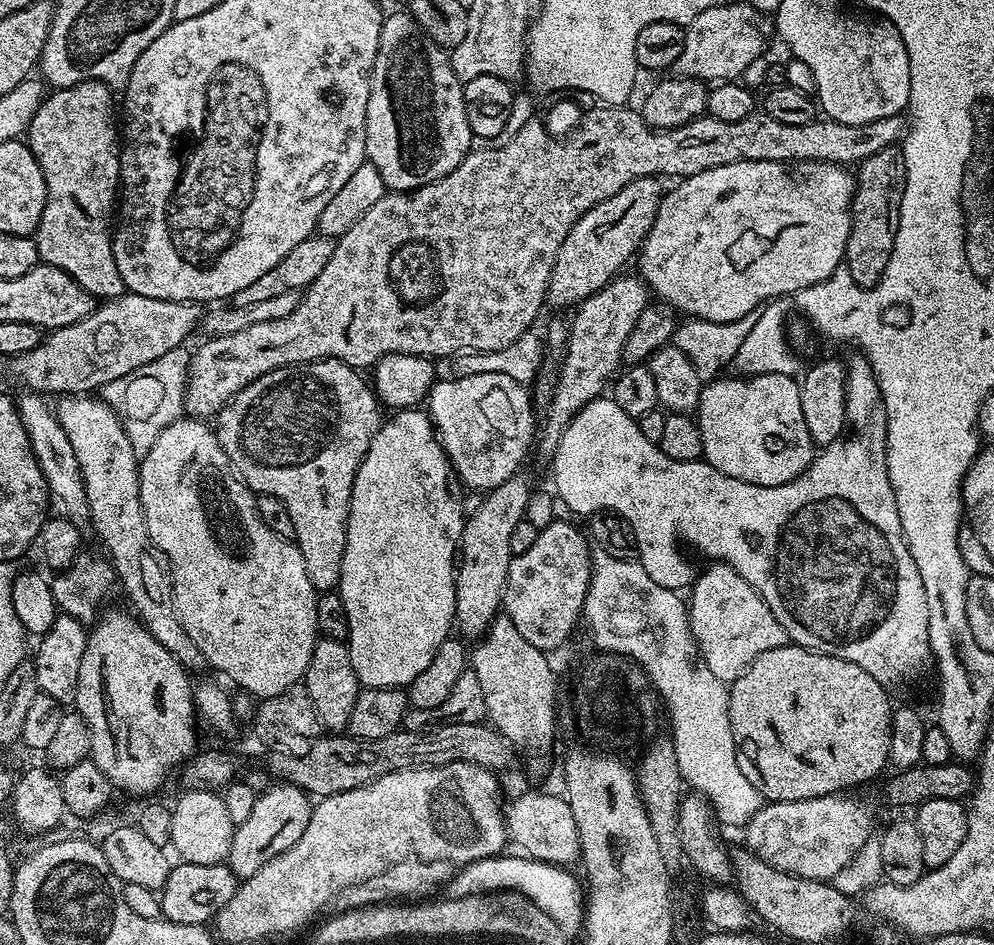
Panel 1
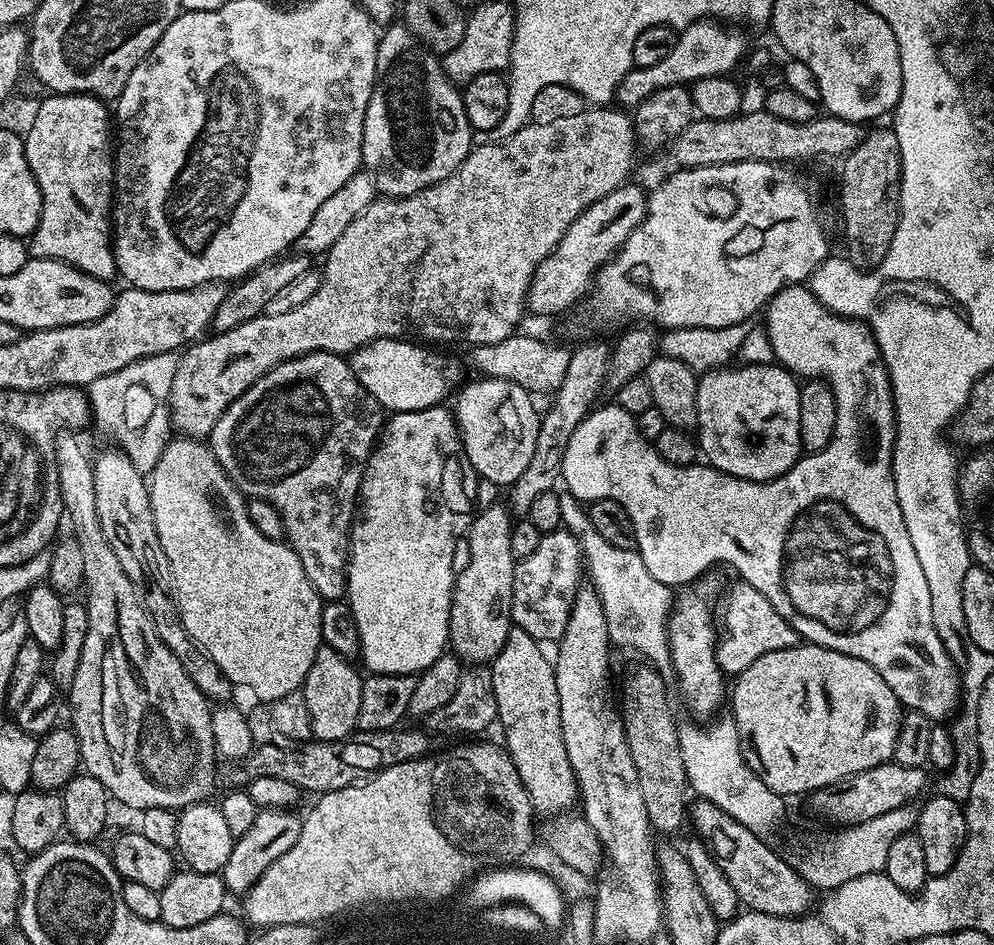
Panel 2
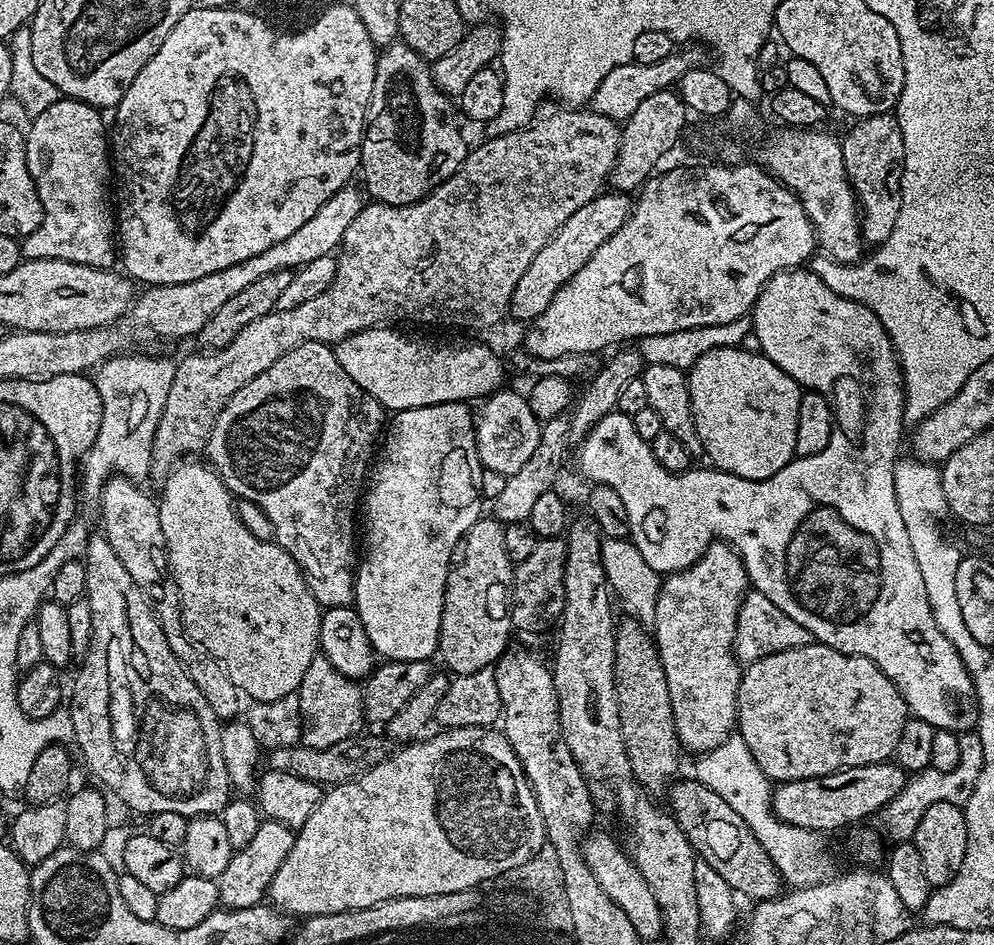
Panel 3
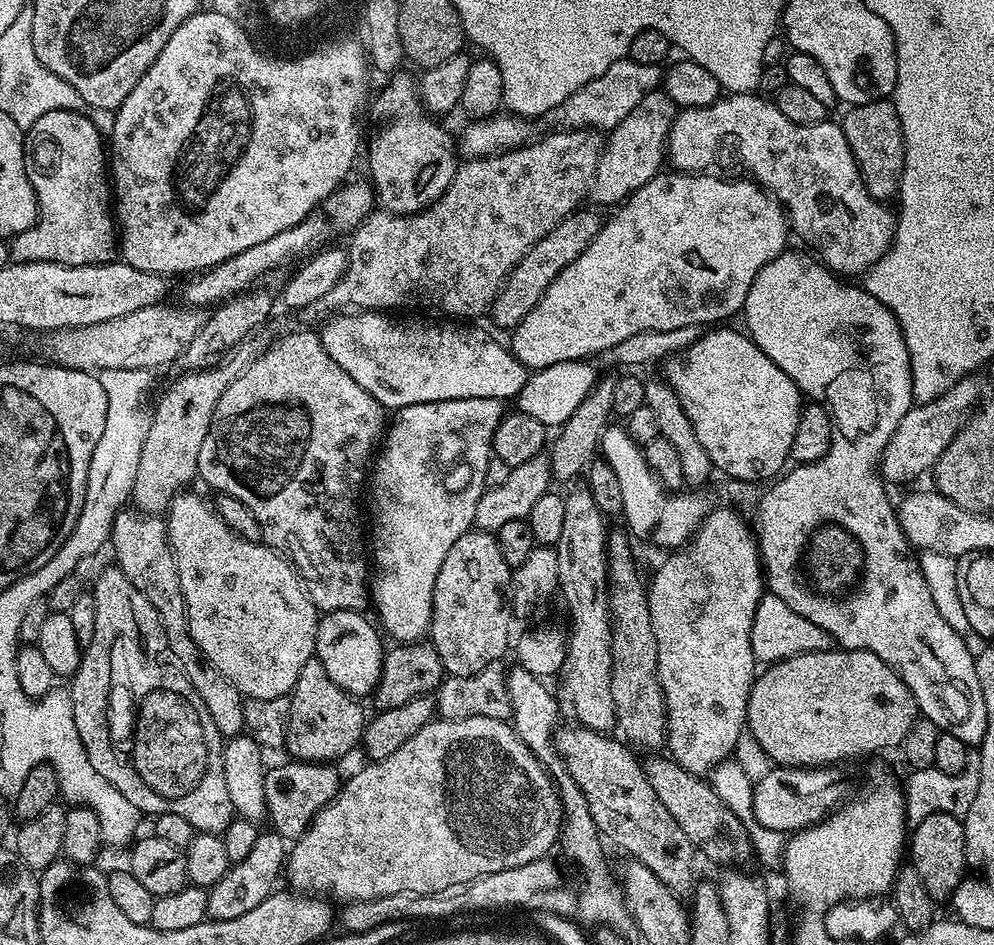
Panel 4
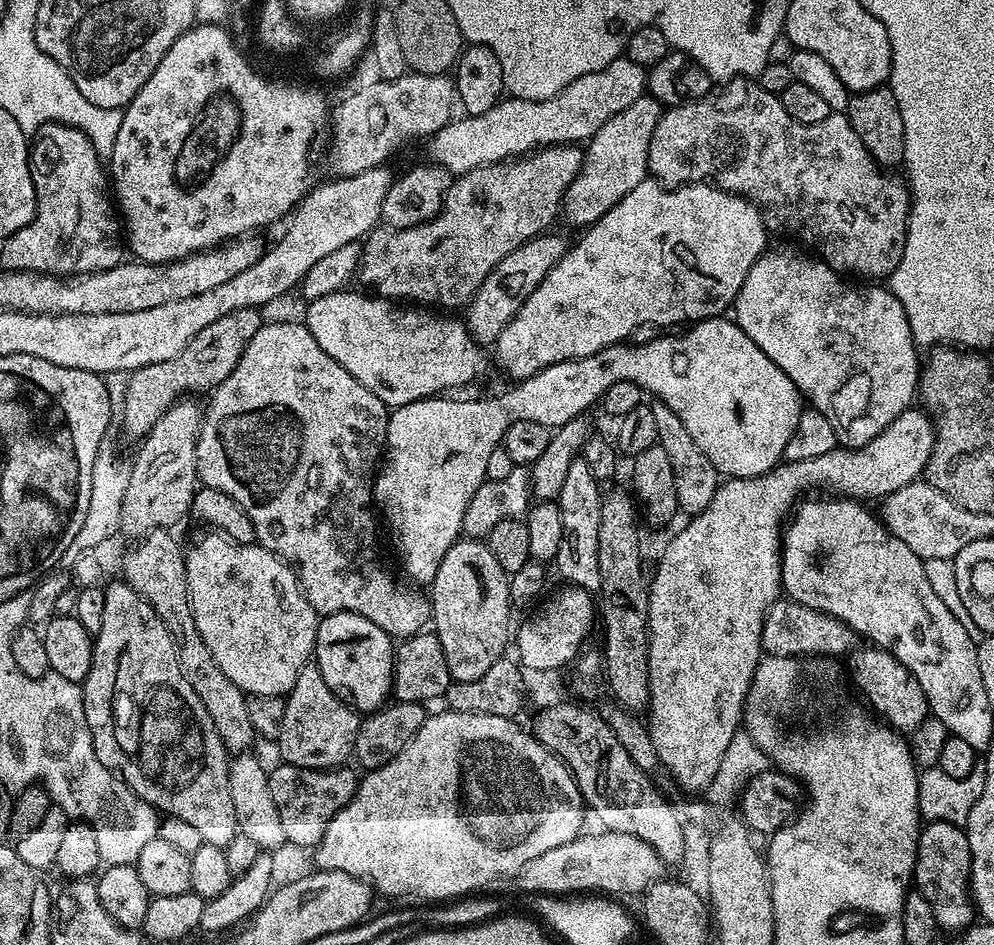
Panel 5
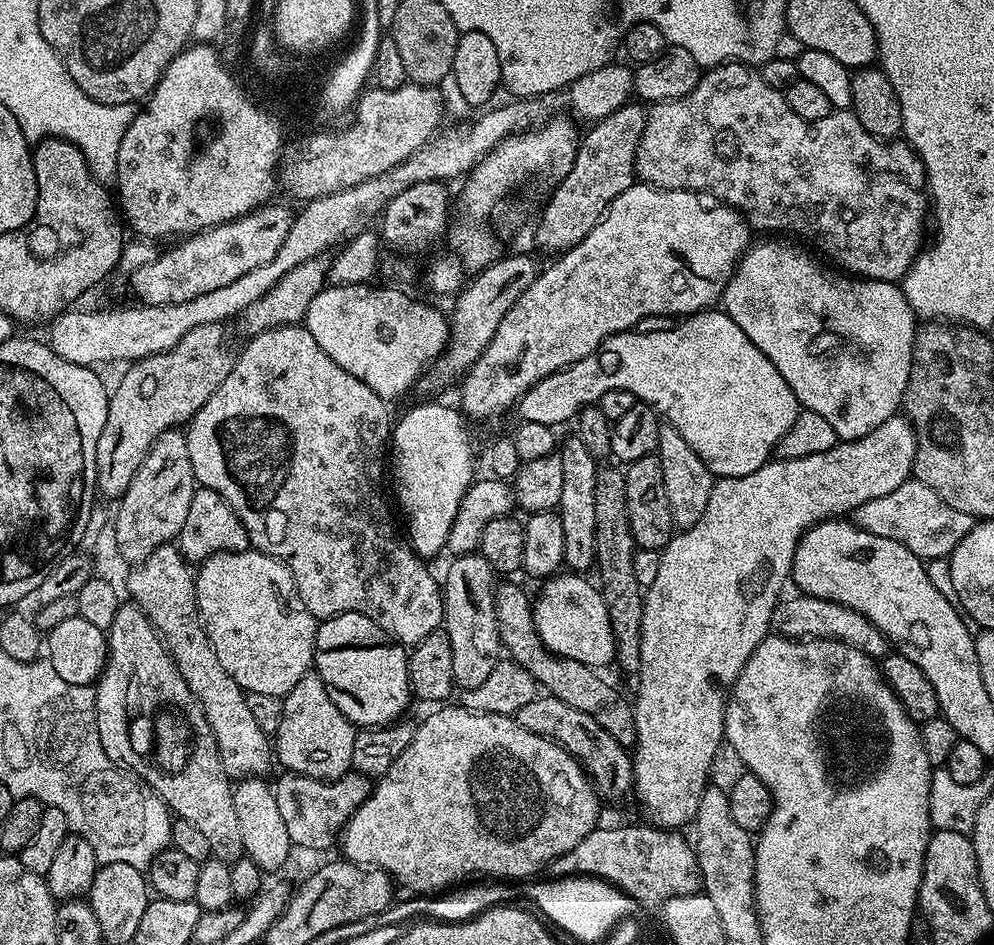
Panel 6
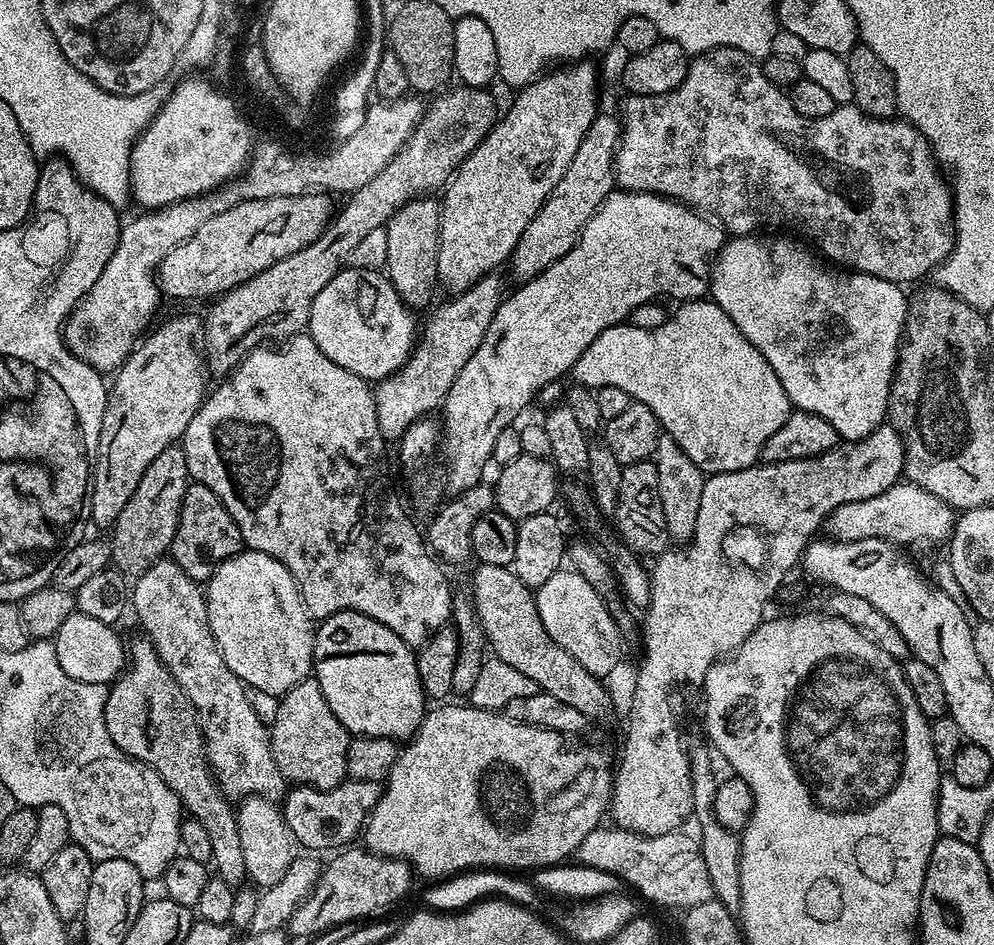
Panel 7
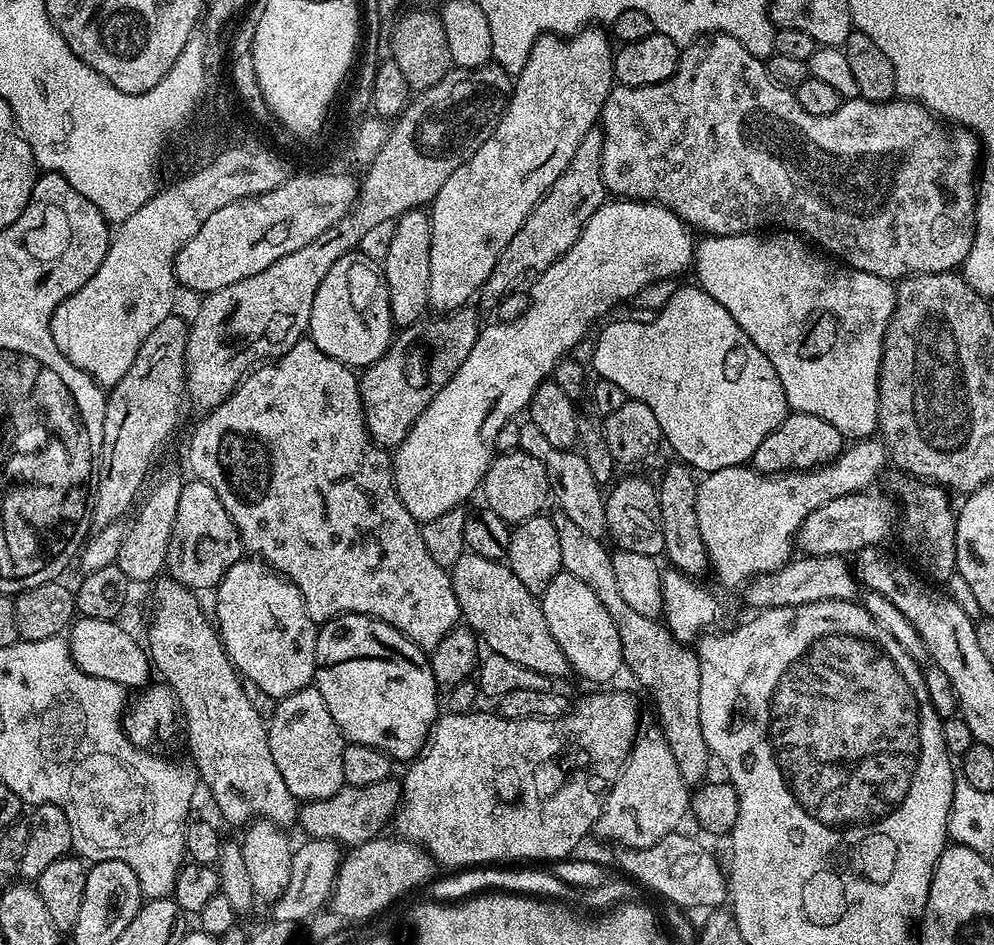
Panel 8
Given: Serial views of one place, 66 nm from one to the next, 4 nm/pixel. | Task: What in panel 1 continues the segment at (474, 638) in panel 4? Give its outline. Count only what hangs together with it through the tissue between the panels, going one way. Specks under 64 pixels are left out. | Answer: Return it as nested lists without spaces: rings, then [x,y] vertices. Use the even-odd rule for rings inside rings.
[[[518,471],[497,488],[487,489],[482,507],[465,519],[458,549],[455,602],[455,621],[465,637],[482,636],[499,615],[513,558],[510,538],[514,535],[514,526],[525,519],[527,503],[534,491],[534,484],[526,472]]]

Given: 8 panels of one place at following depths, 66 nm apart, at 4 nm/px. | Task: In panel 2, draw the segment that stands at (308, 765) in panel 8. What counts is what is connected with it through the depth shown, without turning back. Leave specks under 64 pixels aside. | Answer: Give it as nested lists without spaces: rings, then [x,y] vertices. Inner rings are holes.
[[[327,646],[320,647],[318,654],[314,654],[314,662],[310,665],[310,674],[306,674],[302,691],[306,698],[306,710],[310,710],[312,735],[317,740],[343,742],[357,731],[358,705],[362,703],[364,680],[356,673],[356,668],[352,664],[355,663],[349,657],[338,654],[338,650]]]

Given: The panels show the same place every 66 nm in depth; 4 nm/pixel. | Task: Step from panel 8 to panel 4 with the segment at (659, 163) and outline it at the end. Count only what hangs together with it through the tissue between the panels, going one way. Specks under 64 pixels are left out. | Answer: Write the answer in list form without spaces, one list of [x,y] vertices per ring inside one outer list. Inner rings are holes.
[[[734,92],[731,94],[721,95],[710,106],[702,106],[701,108],[685,108],[677,111],[675,120],[672,121],[672,129],[668,131],[668,143],[666,145],[666,160],[675,171],[691,172],[693,174],[707,174],[710,176],[723,176],[725,178],[751,178],[755,183],[759,184],[765,192],[776,197],[781,204],[784,205],[784,211],[790,221],[791,227],[809,244],[807,247],[822,261],[825,268],[839,274],[844,278],[856,278],[875,267],[880,259],[892,249],[892,240],[896,237],[896,218],[897,213],[888,209],[887,203],[874,199],[866,190],[864,185],[864,176],[860,173],[860,168],[856,165],[854,154],[850,150],[850,146],[846,140],[846,134],[843,127],[839,123],[832,124],[831,119],[823,120],[820,124],[814,126],[802,126],[790,122],[790,118],[786,118],[786,114],[782,114],[782,110],[778,110],[775,102],[768,104],[764,100],[763,95],[756,92]]]

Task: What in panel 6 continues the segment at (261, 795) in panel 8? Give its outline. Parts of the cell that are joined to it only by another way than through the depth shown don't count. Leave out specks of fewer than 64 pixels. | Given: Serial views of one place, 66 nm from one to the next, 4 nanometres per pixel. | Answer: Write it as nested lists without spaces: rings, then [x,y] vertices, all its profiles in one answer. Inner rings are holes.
[[[175,543],[158,546],[158,550],[129,571],[132,572],[128,576],[131,603],[140,608],[155,626],[170,658],[176,663],[178,674],[182,674],[186,686],[203,706],[204,717],[206,722],[210,722],[226,774],[236,782],[250,776],[263,777],[264,771],[274,764],[274,748],[269,733],[254,722],[250,706],[246,706],[244,689],[230,678],[230,674],[226,674],[226,670],[222,670],[222,662],[218,662],[218,654],[214,654],[214,646],[210,646],[206,638],[196,605],[194,572],[187,567],[191,568]]]

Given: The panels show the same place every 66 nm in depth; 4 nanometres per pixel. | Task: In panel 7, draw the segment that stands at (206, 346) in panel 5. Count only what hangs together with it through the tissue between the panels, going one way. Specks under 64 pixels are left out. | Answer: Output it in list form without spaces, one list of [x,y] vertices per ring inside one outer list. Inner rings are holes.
[[[199,315],[197,317],[176,316],[156,329],[144,345],[141,343],[131,352],[124,365],[115,373],[116,381],[111,381],[108,389],[108,401],[102,418],[95,468],[92,470],[90,520],[95,527],[97,524],[104,530],[111,529],[118,514],[122,514],[122,510],[126,507],[126,502],[130,502],[134,490],[138,490],[138,482],[142,482],[142,474],[146,474],[146,466],[150,466],[150,462],[154,462],[154,458],[158,458],[162,450],[173,447],[183,437],[186,426],[190,426],[190,418],[198,414],[204,402],[206,389],[209,387],[208,380],[210,381],[205,357],[197,347],[201,336],[202,320]]]

